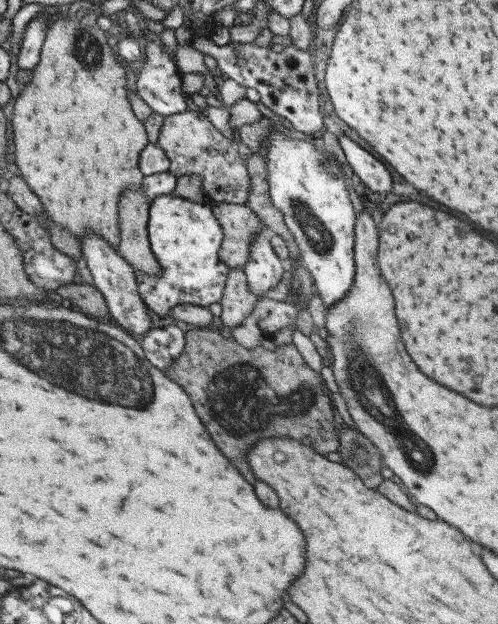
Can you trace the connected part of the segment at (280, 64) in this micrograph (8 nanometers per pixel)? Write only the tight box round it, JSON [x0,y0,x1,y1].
[191,36,323,135]

